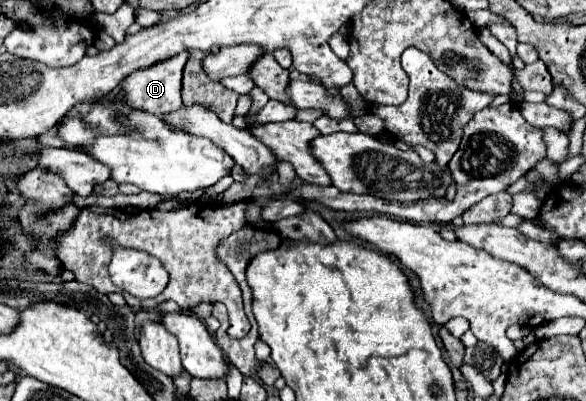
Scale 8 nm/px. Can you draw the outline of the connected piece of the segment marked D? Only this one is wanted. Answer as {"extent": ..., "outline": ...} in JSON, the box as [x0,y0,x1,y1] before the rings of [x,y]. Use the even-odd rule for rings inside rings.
{"extent":[123,51,189,115],"outline":[[[181,51],[175,57],[169,57],[165,61],[159,61],[147,69],[139,69],[135,73],[131,73],[125,81],[123,81],[123,91],[125,91],[125,99],[129,101],[129,105],[137,107],[137,109],[145,109],[153,115],[165,115],[171,113],[173,109],[181,107],[181,75],[183,75],[183,67],[189,59],[189,51]]]}

